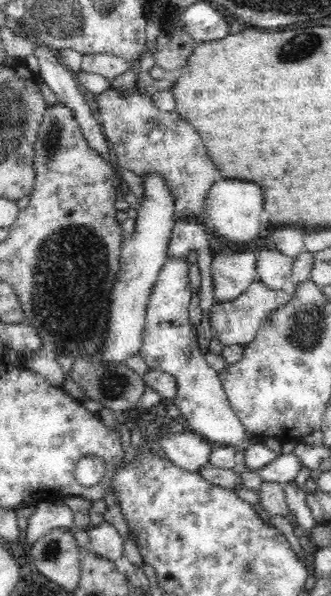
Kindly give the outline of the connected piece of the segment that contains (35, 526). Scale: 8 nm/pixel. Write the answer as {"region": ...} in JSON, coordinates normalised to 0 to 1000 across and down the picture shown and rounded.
{"region":[[[127,841],[109,846],[103,861],[88,867],[79,888],[79,911],[103,911],[115,903],[169,886],[211,886],[224,894],[224,864],[218,854],[169,847],[163,841]]]}

